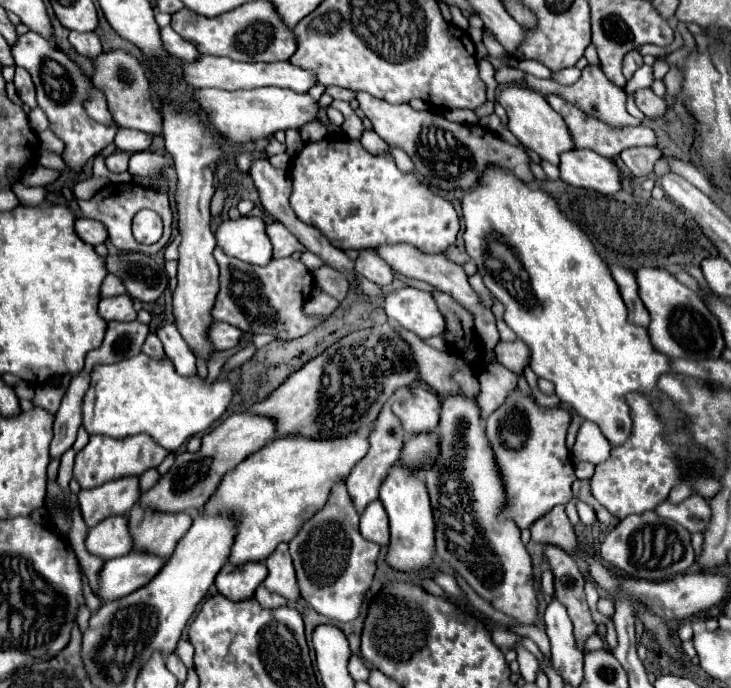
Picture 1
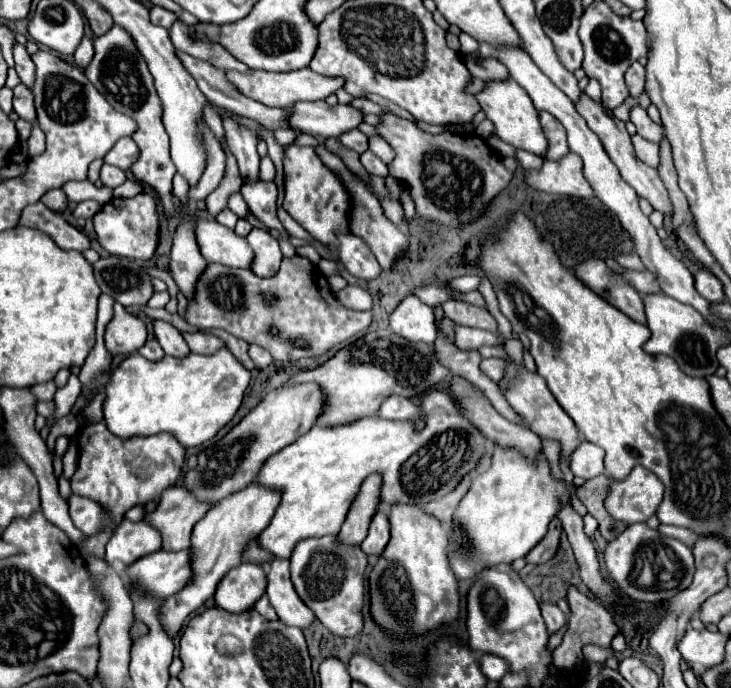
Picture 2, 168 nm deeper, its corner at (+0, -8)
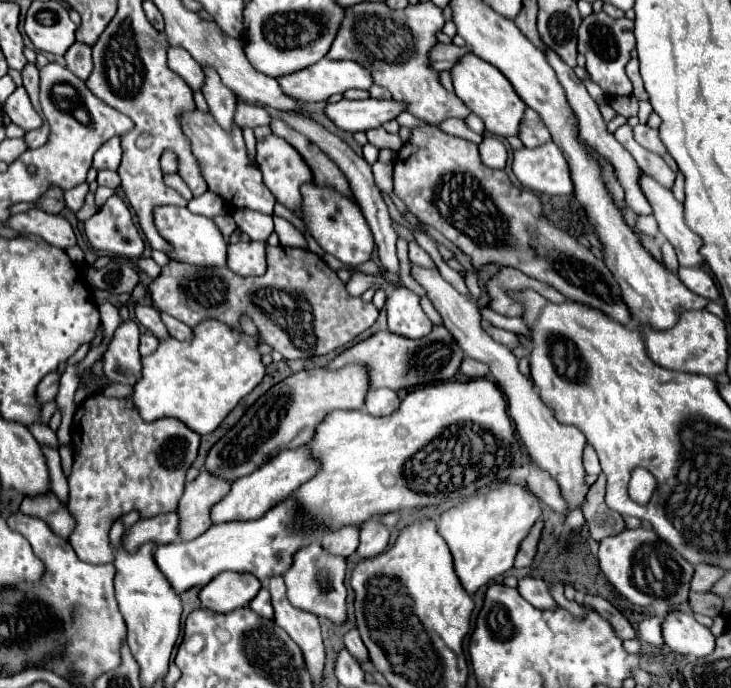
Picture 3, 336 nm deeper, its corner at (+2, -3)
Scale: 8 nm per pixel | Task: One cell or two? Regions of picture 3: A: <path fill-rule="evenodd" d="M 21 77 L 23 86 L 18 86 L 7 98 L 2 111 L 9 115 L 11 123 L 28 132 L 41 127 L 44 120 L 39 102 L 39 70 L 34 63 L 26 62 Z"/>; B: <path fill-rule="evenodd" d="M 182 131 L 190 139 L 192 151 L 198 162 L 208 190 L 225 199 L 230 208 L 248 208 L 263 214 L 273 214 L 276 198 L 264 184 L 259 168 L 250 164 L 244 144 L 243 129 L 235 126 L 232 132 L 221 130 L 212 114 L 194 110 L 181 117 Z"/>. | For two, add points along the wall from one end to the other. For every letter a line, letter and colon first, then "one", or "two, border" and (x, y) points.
A: two, border (23, 86), (31, 105), (41, 116)
B: one

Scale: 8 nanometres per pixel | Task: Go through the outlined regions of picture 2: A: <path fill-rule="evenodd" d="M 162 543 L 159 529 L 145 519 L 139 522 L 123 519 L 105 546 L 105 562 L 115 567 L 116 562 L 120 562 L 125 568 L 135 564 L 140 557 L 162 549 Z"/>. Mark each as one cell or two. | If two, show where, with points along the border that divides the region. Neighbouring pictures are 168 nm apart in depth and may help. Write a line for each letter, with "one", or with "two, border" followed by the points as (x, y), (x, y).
A: one

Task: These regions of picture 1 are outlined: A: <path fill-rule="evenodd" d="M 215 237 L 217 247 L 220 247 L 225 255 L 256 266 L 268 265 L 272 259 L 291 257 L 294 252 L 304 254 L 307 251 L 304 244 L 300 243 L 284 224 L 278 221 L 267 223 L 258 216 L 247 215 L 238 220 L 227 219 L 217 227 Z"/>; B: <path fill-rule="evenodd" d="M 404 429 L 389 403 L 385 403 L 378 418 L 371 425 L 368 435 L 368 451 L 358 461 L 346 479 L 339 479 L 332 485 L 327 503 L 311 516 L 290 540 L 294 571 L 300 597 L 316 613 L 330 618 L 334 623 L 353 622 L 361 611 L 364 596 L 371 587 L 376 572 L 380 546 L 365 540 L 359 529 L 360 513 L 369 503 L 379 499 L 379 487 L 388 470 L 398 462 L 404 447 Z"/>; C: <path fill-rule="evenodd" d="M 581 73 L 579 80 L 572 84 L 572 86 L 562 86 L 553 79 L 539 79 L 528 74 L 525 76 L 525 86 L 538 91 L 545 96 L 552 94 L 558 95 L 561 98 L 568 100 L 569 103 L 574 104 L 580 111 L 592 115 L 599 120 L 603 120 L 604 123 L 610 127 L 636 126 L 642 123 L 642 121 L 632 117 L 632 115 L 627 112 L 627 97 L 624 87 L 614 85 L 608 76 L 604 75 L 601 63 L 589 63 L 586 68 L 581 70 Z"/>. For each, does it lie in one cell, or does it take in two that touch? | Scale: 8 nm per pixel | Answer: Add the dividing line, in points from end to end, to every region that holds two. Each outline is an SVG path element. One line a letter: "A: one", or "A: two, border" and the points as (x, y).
A: two, border (267, 223), (264, 226), (264, 230), (271, 242), (273, 258)
B: two, border (346, 479), (345, 485), (348, 496), (359, 514)
C: one

